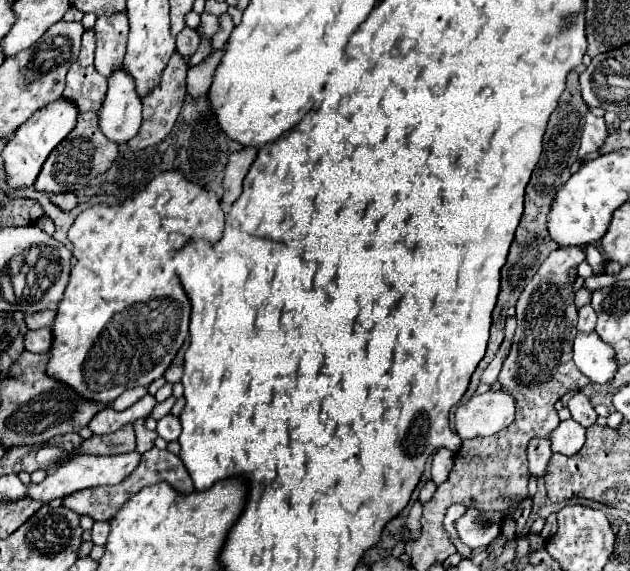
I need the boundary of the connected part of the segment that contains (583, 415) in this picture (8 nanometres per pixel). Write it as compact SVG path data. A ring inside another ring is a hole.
M578 392L578 394L574 394L572 396L572 400L568 402L568 408L570 408L570 412L572 412L572 418L576 420L576 422L580 422L582 426L592 426L594 422L596 422L596 412L594 412L594 408L590 406L590 400L582 394L582 392Z

